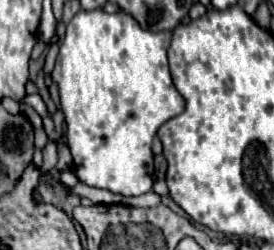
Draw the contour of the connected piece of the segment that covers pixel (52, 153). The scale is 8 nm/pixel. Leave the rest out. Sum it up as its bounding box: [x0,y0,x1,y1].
[41,140,57,176]

